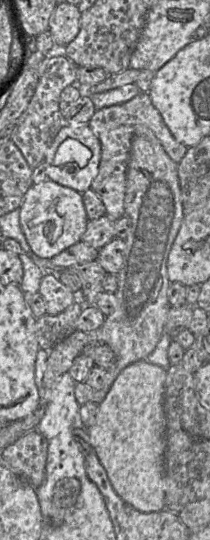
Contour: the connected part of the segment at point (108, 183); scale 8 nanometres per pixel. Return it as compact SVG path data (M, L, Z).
M140 92L125 103L97 109L88 125L101 144L98 173L93 179L90 189L100 197L105 205L106 215L112 220L117 220L125 215L124 198L127 164L133 138L138 135L140 129L151 130L166 153L175 162L179 162L182 159L185 151L182 145L174 141L172 134L161 119L158 111L153 107L146 92Z

